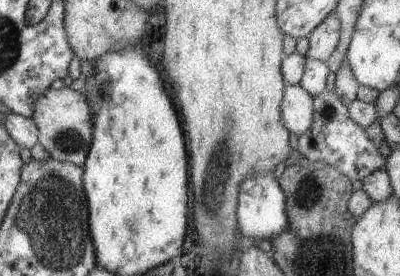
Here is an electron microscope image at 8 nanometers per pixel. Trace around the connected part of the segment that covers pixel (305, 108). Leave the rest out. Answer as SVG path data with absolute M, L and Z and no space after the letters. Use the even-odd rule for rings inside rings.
M285 84L280 104L281 121L290 133L299 136L311 126L312 96L298 84Z

